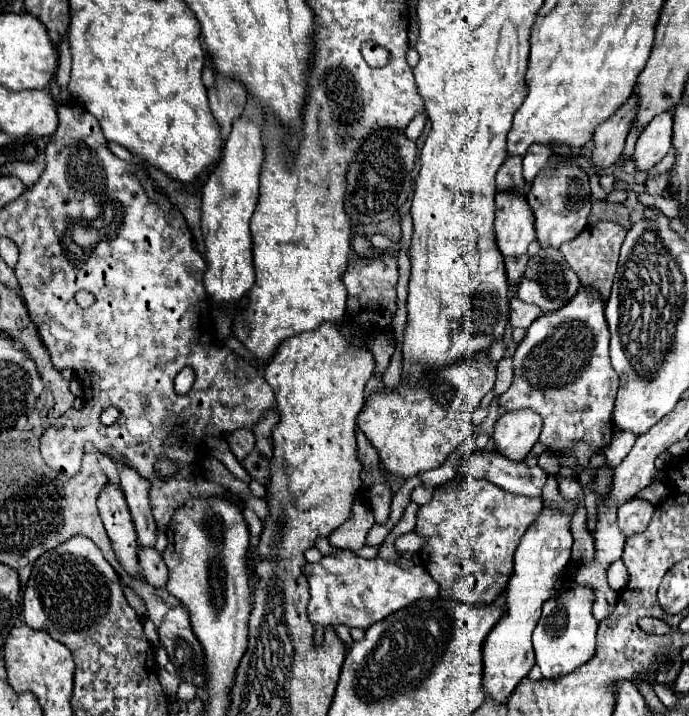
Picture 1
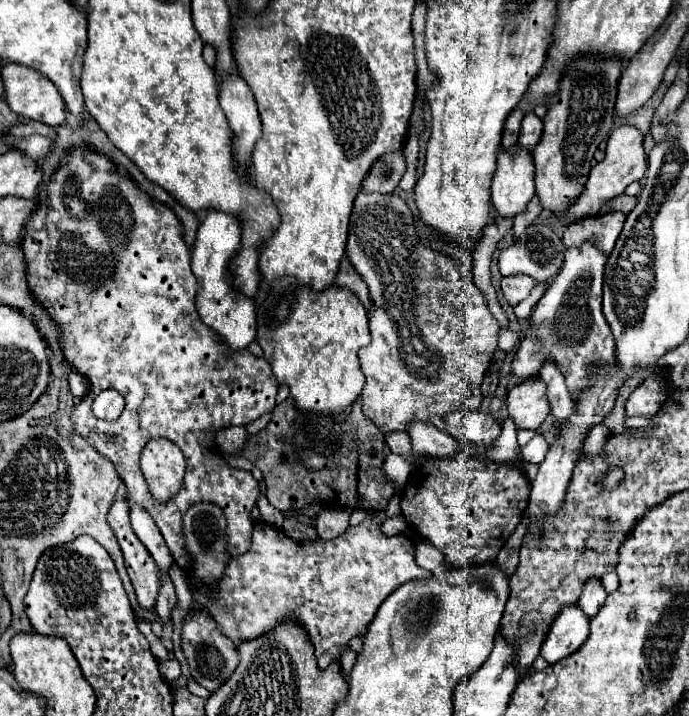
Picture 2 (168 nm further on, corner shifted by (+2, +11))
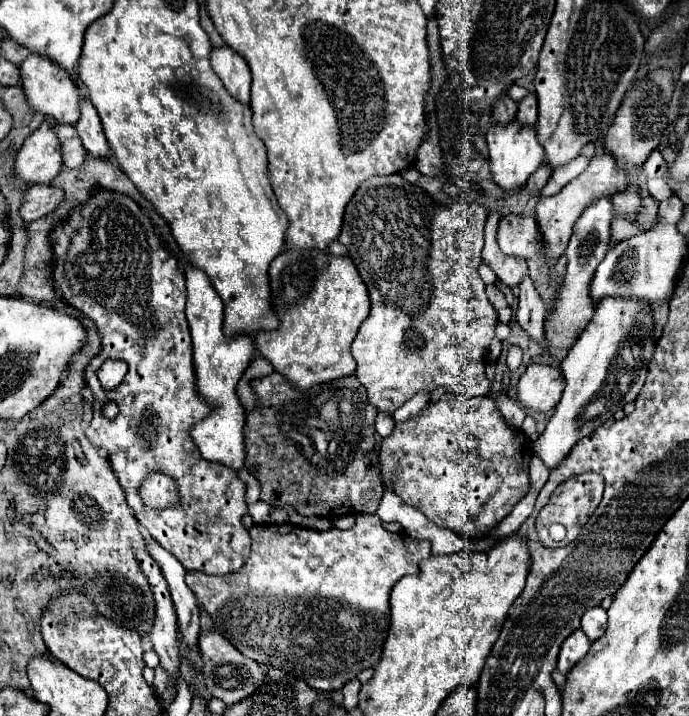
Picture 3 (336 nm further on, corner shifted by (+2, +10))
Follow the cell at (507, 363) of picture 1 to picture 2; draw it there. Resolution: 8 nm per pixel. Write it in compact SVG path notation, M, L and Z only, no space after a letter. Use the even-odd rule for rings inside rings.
M501 329L499 331L499 349L505 351L505 353L511 353L511 349L517 345L519 341L519 335L513 333L511 329Z

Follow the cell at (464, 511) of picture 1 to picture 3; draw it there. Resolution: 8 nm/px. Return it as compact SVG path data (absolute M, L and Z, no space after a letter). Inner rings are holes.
M443 394L435 404L427 404L421 414L413 420L413 422L397 422L395 430L383 438L381 444L381 452L379 452L379 462L381 462L381 478L383 484L389 486L401 500L405 500L407 504L411 504L413 508L417 508L419 512L423 512L431 522L435 522L441 528L449 528L453 532L465 534L465 536L479 536L485 534L487 530L491 530L495 524L499 524L511 510L513 506L519 502L529 492L529 460L532 458L531 440L523 434L523 430L509 426L501 412L497 410L495 402L489 396L477 396L477 398L465 398L463 394Z

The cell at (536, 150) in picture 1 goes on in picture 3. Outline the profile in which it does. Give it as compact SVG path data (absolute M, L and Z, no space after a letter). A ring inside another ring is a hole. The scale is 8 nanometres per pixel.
M529 92L521 102L517 110L517 120L525 126L535 126L537 122L537 96L535 92Z

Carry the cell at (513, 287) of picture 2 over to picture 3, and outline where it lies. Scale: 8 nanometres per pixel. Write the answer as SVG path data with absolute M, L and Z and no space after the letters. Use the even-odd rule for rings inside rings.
M489 212L487 224L485 224L485 248L483 248L483 262L495 272L495 276L507 284L507 286L519 286L523 276L527 274L527 264L523 258L509 258L507 254L501 254L495 234L497 234L497 222L499 212Z

